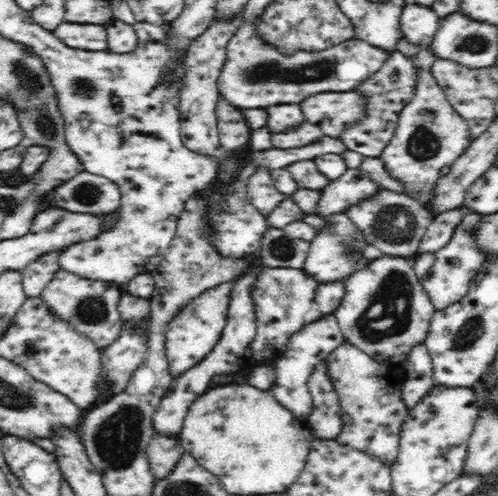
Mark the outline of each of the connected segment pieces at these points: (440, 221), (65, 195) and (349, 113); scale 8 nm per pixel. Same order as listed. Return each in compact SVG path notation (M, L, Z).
M460 205L459 208L434 216L420 241L417 254L433 253L446 246L452 240L452 235L458 224L468 214L471 214L471 210Z
M80 171L53 189L49 203L70 213L108 216L119 210L121 190L103 176Z
M361 91L319 92L299 106L308 122L318 125L325 136L340 140L346 127L366 117L368 99Z

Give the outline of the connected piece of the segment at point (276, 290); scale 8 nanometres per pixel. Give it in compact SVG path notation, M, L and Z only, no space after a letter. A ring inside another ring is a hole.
M294 265L263 266L251 288L256 313L256 336L252 341L252 358L262 364L282 354L288 339L308 323L322 318L323 314L314 310L314 297L318 282Z

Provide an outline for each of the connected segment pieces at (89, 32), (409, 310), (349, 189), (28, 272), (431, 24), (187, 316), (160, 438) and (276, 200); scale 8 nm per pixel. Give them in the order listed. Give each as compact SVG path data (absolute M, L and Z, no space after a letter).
M62 22L53 32L70 48L81 51L101 51L108 49L107 29L102 24L76 24Z
M384 254L364 267L358 267L343 283L346 284L346 292L332 313L345 340L356 349L368 352L368 356L380 363L396 360L400 352L402 362L416 344L425 342L436 310L421 287L412 264L406 263L404 257Z
M359 167L346 169L338 180L332 180L328 188L324 187L320 200L316 204L316 215L328 217L345 213L358 202L370 198L382 190Z
M63 249L47 252L21 271L23 289L27 297L41 296L41 292L48 286L56 272L61 269L60 263L58 263L58 256L60 256L60 252Z
M406 3L400 20L402 36L410 43L431 51L431 42L440 19L431 6Z
M234 281L220 283L216 288L204 291L184 308L179 308L179 311L170 319L164 333L164 349L166 349L169 373L173 379L184 374L192 366L196 366L200 360L204 360L204 357L208 356L216 346L216 342L220 340L228 318L232 284Z
M155 433L146 448L150 470L157 480L167 477L185 453L178 435Z
M258 167L247 182L247 195L252 205L264 216L276 210L280 202L288 197L276 190L270 172L266 167Z

